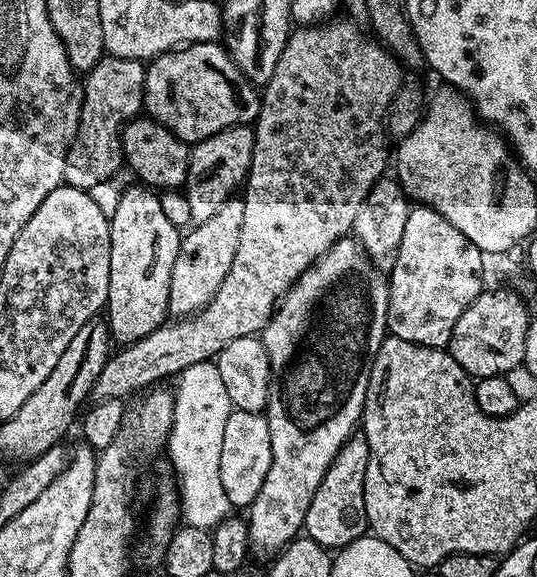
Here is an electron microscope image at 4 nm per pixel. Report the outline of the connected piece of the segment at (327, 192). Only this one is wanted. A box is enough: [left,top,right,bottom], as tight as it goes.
[92,17,403,400]

